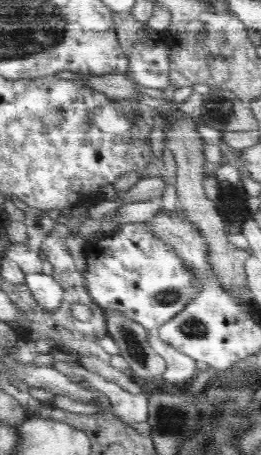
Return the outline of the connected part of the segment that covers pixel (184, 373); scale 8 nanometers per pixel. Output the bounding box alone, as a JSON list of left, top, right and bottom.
[146,332,200,383]

